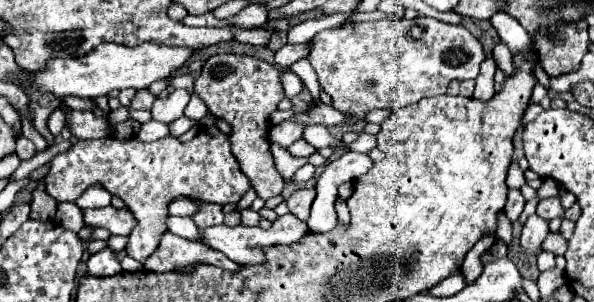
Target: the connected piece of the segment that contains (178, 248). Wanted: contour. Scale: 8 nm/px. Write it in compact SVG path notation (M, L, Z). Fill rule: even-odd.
M170 232L162 234L162 240L156 252L144 262L144 268L150 272L168 272L180 270L192 264L212 264L228 270L238 270L238 264L232 262L218 250L212 250L200 242L190 242L186 238L174 236Z

